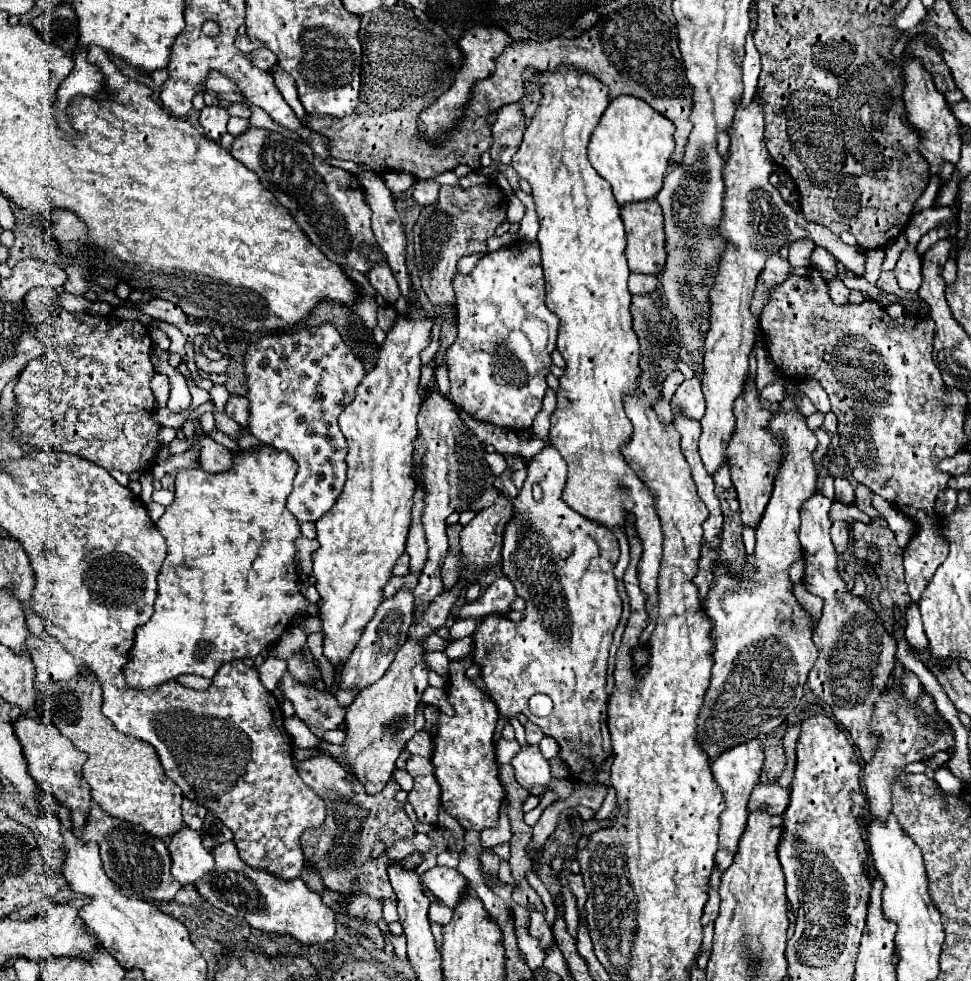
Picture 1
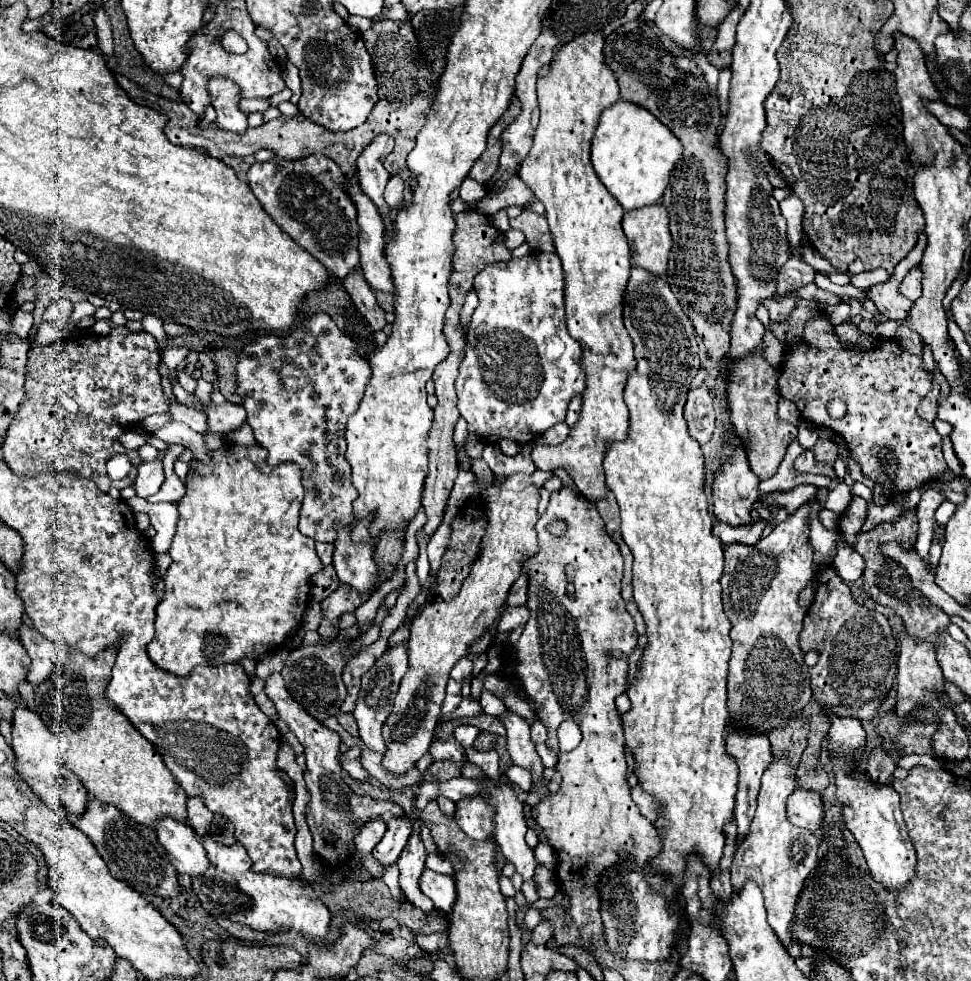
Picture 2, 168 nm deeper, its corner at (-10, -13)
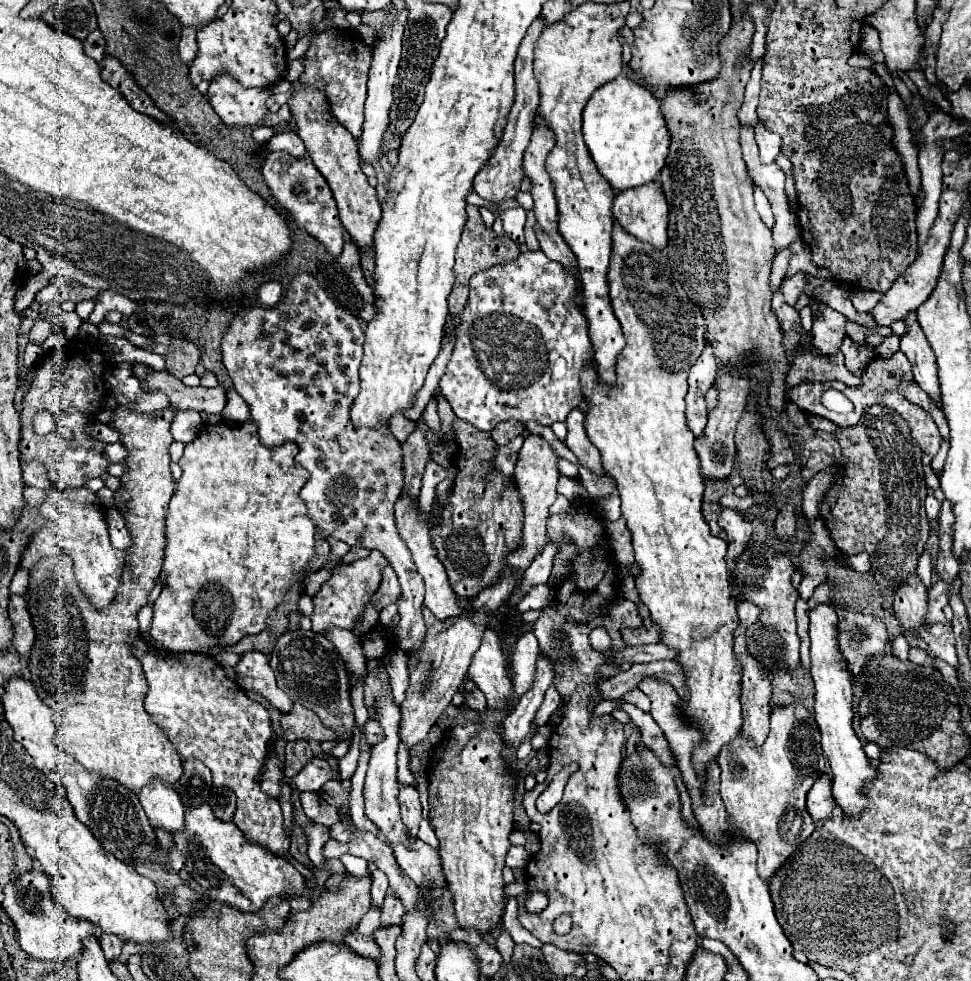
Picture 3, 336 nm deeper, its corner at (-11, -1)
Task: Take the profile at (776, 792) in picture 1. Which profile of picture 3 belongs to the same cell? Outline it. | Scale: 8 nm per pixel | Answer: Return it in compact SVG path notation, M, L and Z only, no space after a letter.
M822 775L812 789L808 791L808 813L814 821L824 821L832 817L832 809L836 807L836 801L832 797L832 779L830 775Z

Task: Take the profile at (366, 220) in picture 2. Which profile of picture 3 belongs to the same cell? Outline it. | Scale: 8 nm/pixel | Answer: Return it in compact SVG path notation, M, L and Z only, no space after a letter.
M294 85L292 97L288 99L292 119L296 123L296 133L306 145L308 155L312 157L316 169L324 175L328 181L332 195L338 203L340 221L344 223L344 229L350 233L352 241L358 247L372 247L372 235L376 231L376 225L380 221L382 209L376 197L376 189L368 185L366 175L360 171L360 155L354 137L336 121L332 107L326 99L326 95L312 87L312 85Z

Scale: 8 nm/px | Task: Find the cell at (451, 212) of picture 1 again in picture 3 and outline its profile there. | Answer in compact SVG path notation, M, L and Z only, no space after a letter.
M468 205L466 211L468 211L468 221L464 225L462 239L458 243L458 249L456 249L456 263L454 263L456 281L454 281L454 289L450 293L450 299L448 299L450 313L454 313L454 315L458 315L464 309L466 301L468 301L468 281L474 273L480 273L484 269L490 269L492 265L504 263L504 261L514 261L520 255L520 249L512 239L508 239L508 237L500 239L500 237L496 237L496 233L492 229L484 227L480 211L478 211L476 205Z

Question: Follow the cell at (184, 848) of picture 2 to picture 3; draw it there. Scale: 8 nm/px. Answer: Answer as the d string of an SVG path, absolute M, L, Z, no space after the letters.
M152 781L140 789L138 799L154 827L162 827L168 833L184 829L184 805L176 789L162 781Z

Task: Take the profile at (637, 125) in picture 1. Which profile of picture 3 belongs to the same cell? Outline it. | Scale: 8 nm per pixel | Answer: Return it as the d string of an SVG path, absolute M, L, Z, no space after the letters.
M624 73L592 93L582 111L582 133L600 175L616 191L654 181L668 157L670 135L660 113L660 103L644 85Z

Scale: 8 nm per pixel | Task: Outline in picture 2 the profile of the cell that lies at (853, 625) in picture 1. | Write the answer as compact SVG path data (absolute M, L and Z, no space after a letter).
M833 565L819 567L819 575L815 577L815 599L807 609L805 629L801 635L803 635L801 649L805 653L811 649L817 649L821 653L817 665L811 667L811 689L815 701L821 707L831 709L831 713L865 719L865 721L877 719L877 711L885 701L885 697L889 695L893 687L893 679L897 675L897 653L899 653L897 639L885 615L859 605L851 597L849 585L835 573Z

